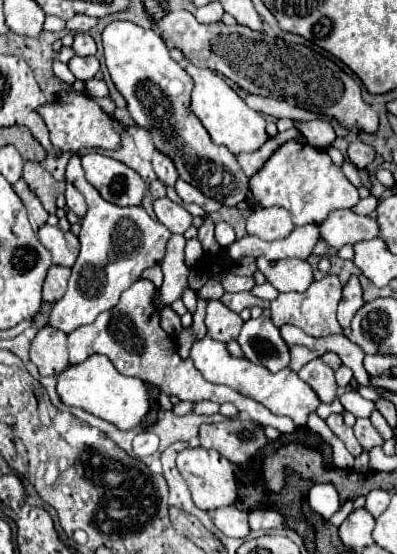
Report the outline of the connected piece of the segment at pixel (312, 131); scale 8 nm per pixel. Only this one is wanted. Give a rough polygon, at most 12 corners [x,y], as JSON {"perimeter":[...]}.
{"perimeter":[[326,120],[294,122],[306,142],[328,150],[336,140],[334,128]]}

